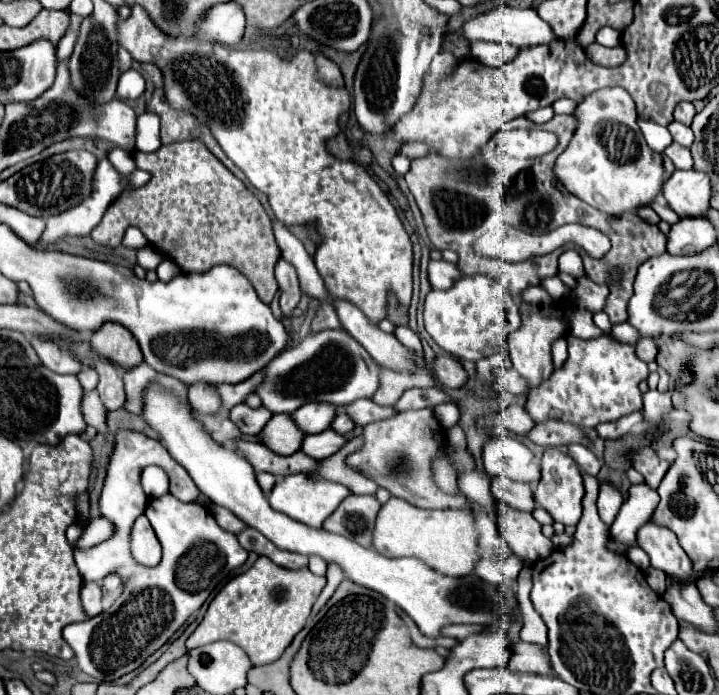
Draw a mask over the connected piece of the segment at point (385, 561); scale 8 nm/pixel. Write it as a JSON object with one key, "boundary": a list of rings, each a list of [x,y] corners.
{"boundary":[[[152,385],[146,393],[144,393],[144,411],[142,411],[146,423],[156,429],[168,449],[168,453],[188,471],[188,475],[194,479],[196,487],[214,503],[214,505],[220,505],[220,507],[226,507],[230,509],[242,523],[246,523],[248,527],[260,531],[264,537],[268,537],[276,547],[284,549],[284,551],[292,551],[292,553],[300,553],[300,555],[306,555],[306,557],[322,557],[328,565],[330,563],[336,563],[342,571],[344,571],[344,577],[350,579],[352,583],[356,585],[362,585],[366,589],[372,589],[376,593],[380,593],[382,597],[386,597],[388,601],[396,603],[400,609],[404,609],[412,619],[414,623],[418,625],[418,629],[428,635],[428,637],[438,637],[438,631],[444,627],[444,625],[450,625],[450,623],[478,623],[478,625],[492,625],[494,621],[508,621],[510,619],[510,613],[508,609],[512,605],[516,605],[516,599],[512,595],[506,595],[506,605],[502,603],[502,595],[498,591],[496,585],[492,583],[484,583],[482,579],[470,575],[470,577],[444,577],[436,571],[432,571],[430,567],[426,567],[422,561],[418,559],[390,559],[390,557],[384,557],[380,555],[378,551],[374,549],[366,549],[354,541],[350,541],[348,537],[342,537],[342,535],[334,535],[334,533],[328,533],[324,529],[312,529],[304,523],[298,523],[294,519],[290,519],[288,515],[284,513],[278,513],[274,511],[270,505],[268,505],[268,499],[264,497],[262,489],[258,487],[256,483],[256,477],[254,477],[254,469],[252,465],[242,457],[238,455],[236,451],[232,449],[226,449],[222,445],[218,445],[216,441],[212,441],[208,437],[208,433],[204,433],[204,429],[192,419],[190,415],[190,405],[184,405],[180,403],[174,395],[162,391],[158,385]]]}

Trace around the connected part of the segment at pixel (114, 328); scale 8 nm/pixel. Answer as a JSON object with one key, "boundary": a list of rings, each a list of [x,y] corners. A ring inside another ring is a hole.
{"boundary":[[[118,323],[102,325],[90,335],[90,347],[100,357],[108,359],[116,369],[128,371],[142,363],[142,353],[128,329]]]}

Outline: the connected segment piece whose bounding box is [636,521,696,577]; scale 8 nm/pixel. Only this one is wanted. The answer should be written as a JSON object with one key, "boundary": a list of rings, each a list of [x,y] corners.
{"boundary":[[[646,521],[638,529],[636,543],[648,553],[652,567],[666,571],[670,577],[696,577],[692,573],[692,563],[688,555],[670,529],[662,529],[660,525]]]}

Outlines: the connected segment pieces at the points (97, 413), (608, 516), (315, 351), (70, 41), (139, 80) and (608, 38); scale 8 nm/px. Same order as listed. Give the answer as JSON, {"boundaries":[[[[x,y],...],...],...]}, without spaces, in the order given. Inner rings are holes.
{"boundaries":[[[[90,391],[90,393],[84,395],[84,399],[82,399],[82,415],[84,415],[84,421],[88,425],[92,425],[100,435],[106,435],[106,431],[108,431],[108,425],[106,425],[108,409],[100,401],[98,391]]],[[[602,485],[602,487],[600,487],[598,501],[596,501],[596,507],[598,507],[600,519],[602,519],[606,525],[612,525],[612,523],[614,523],[620,505],[622,505],[622,495],[620,495],[614,487]]],[[[328,329],[308,335],[304,341],[278,353],[264,369],[264,379],[256,387],[262,407],[270,413],[294,413],[308,401],[332,403],[336,407],[348,405],[362,397],[372,397],[378,389],[378,365],[366,349],[354,341],[344,329]]],[[[68,31],[68,33],[60,39],[60,43],[58,43],[58,47],[56,47],[56,59],[58,59],[58,61],[64,61],[64,57],[70,57],[70,55],[72,55],[74,41],[76,41],[76,33],[72,33],[72,31]]],[[[134,69],[124,71],[118,83],[118,97],[120,99],[138,99],[142,93],[144,93],[144,77]]],[[[602,27],[596,35],[596,43],[600,45],[606,45],[606,47],[614,47],[614,45],[620,45],[620,33],[610,29],[610,27]]]]}

